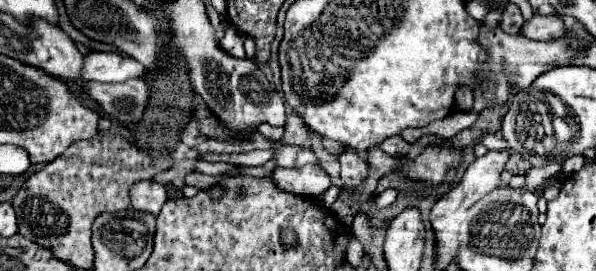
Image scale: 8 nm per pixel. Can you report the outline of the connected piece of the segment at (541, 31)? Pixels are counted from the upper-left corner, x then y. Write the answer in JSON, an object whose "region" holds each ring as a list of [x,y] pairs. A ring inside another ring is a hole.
{"region":[[[532,16],[530,20],[524,22],[520,34],[530,38],[530,40],[554,40],[564,36],[564,24],[560,16],[552,16],[552,18],[540,18],[540,16]]]}

